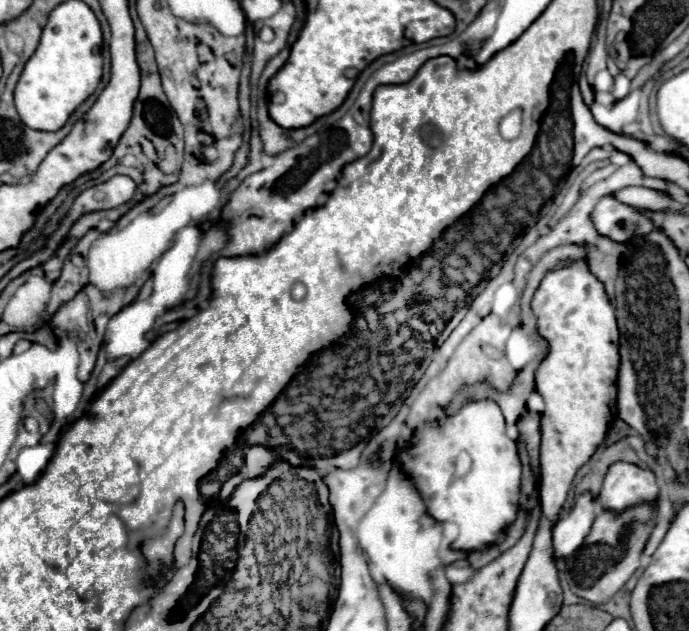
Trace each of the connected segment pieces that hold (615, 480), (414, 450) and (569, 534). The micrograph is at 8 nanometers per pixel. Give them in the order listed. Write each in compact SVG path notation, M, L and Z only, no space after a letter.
M616 462L604 478L598 502L612 512L620 512L630 504L656 500L658 494L660 486L650 470L628 462Z
M480 400L464 406L456 416L448 418L444 426L422 424L420 436L412 438L410 446L400 452L400 458L406 474L414 478L432 518L436 518L438 522L448 520L460 526L460 534L454 540L452 548L466 552L482 550L488 544L500 542L504 538L504 528L514 522L518 512L522 466L518 456L518 444L506 436L504 416L492 400Z
M584 492L576 500L574 508L568 514L564 514L564 518L558 520L552 532L554 554L560 558L580 548L580 544L584 542L584 536L588 536L592 528L594 518L596 518L596 496L592 492Z

